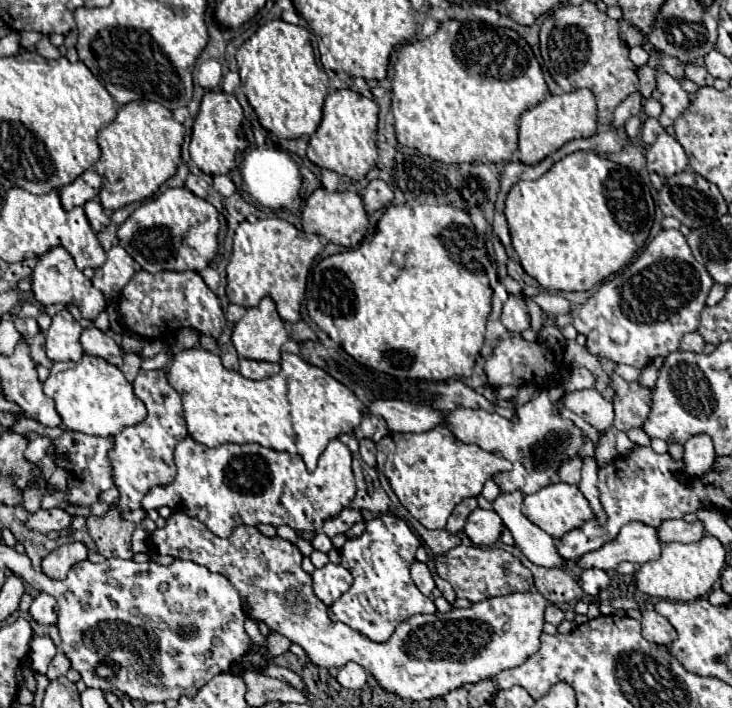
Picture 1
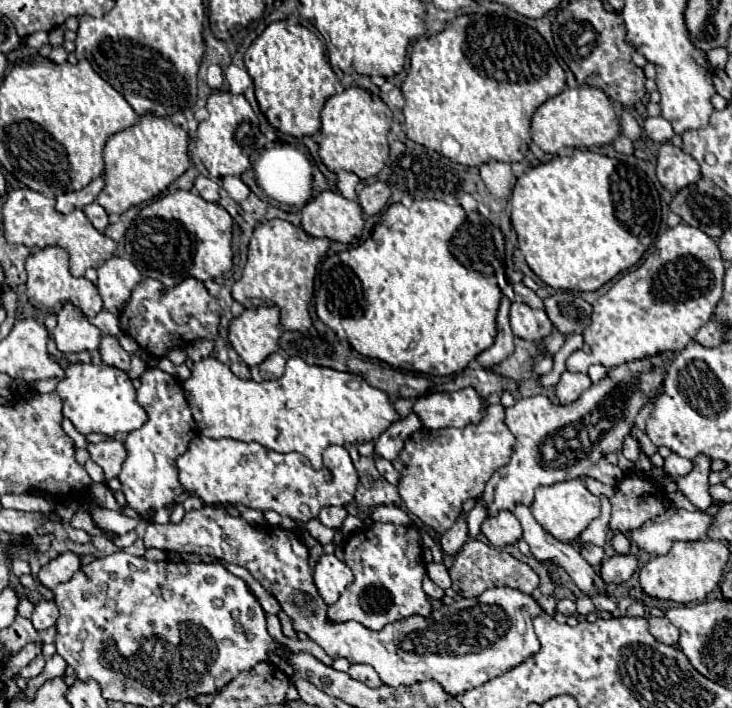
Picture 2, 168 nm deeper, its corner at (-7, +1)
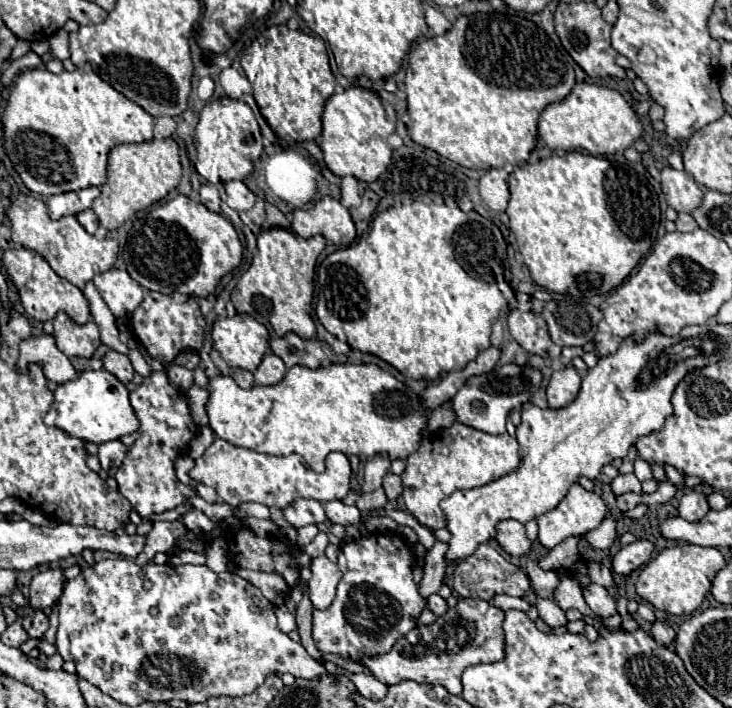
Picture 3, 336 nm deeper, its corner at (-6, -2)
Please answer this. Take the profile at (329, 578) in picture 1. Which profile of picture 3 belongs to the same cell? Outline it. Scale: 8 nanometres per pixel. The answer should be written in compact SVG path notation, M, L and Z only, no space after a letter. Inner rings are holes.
M325 555L315 557L311 561L311 579L309 579L309 595L315 609L327 609L335 599L337 583L343 573L339 573L339 565L331 563Z

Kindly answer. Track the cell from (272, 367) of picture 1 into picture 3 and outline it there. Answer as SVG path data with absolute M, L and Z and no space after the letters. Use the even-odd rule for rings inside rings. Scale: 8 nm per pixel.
M267 353L261 361L261 365L257 367L255 375L255 385L275 385L283 379L283 375L287 373L285 363L275 355L275 353Z

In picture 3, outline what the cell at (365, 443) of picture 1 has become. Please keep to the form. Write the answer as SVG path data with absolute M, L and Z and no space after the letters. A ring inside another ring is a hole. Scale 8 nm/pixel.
M387 473L385 479L383 479L383 489L387 493L387 497L393 501L401 495L403 487L401 487L401 477L399 475L393 475L393 473Z

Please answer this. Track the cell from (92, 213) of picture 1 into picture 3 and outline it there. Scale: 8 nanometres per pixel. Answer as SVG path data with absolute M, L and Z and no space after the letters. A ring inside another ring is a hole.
M85 209L85 211L81 211L81 213L77 215L77 221L85 227L87 233L95 233L97 227L99 227L99 219L97 219L97 215L93 213L93 209Z

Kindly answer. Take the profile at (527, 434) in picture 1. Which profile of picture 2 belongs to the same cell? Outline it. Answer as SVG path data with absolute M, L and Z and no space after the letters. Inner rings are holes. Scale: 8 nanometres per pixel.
M660 352L650 358L632 360L632 362L624 362L620 366L614 366L608 370L606 378L592 384L574 404L568 404L568 406L554 404L548 396L530 396L530 398L518 400L512 408L506 408L506 426L512 430L512 434L516 438L516 450L512 454L510 464L492 474L492 478L486 484L486 490L480 496L488 516L498 514L500 510L514 510L516 504L532 506L536 488L552 486L552 484L558 484L564 480L574 480L580 476L594 478L602 484L612 484L612 486L620 484L624 478L624 472L620 468L612 466L606 460L606 454L618 452L624 448L624 438L630 436L636 414L640 412L640 408L646 406L648 402L652 402L662 392L666 366L670 364L672 358L674 358L674 352ZM610 394L612 394L612 400L606 402L606 398Z

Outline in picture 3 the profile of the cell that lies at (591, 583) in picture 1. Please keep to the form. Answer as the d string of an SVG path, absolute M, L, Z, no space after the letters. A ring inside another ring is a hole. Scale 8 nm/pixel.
M643 539L621 547L619 553L613 557L613 571L619 575L629 575L631 571L639 569L649 561L651 551L653 551L653 545Z

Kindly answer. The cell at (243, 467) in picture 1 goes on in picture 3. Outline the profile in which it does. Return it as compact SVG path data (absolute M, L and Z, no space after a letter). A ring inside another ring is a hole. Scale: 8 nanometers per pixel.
M215 437L215 441L205 449L205 453L195 459L195 467L189 471L189 477L197 483L209 485L217 491L223 503L227 505L241 505L247 501L255 501L267 505L269 509L287 509L297 499L315 499L319 503L327 501L341 501L349 493L351 483L351 465L345 453L329 453L327 455L327 469L317 475L299 455L289 457L273 457L265 453L257 453L253 449L243 449L231 445Z

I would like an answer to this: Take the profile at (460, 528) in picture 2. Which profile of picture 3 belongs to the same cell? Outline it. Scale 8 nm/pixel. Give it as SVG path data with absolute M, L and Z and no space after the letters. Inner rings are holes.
M435 541L433 549L427 553L427 561L425 561L425 575L423 581L419 585L419 593L427 599L431 593L437 593L439 587L443 585L443 577L445 577L445 569L447 569L447 543L443 541Z

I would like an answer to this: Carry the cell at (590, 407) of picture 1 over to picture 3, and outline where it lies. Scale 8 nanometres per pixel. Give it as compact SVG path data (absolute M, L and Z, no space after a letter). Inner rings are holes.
M567 367L561 371L553 371L551 381L547 385L547 401L551 409L561 409L575 401L581 385L581 375L575 367Z

